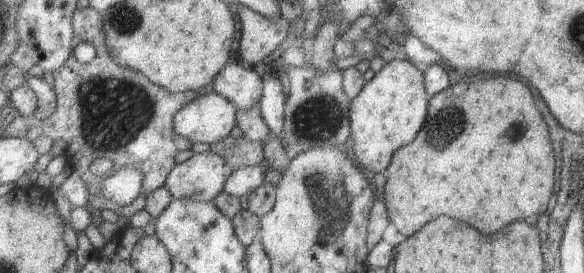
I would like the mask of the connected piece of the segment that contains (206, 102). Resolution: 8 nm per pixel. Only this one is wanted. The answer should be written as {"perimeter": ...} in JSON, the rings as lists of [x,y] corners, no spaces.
{"perimeter":[[[201,92],[174,117],[178,134],[195,143],[214,144],[231,135],[239,125],[238,107],[223,94]]]}

